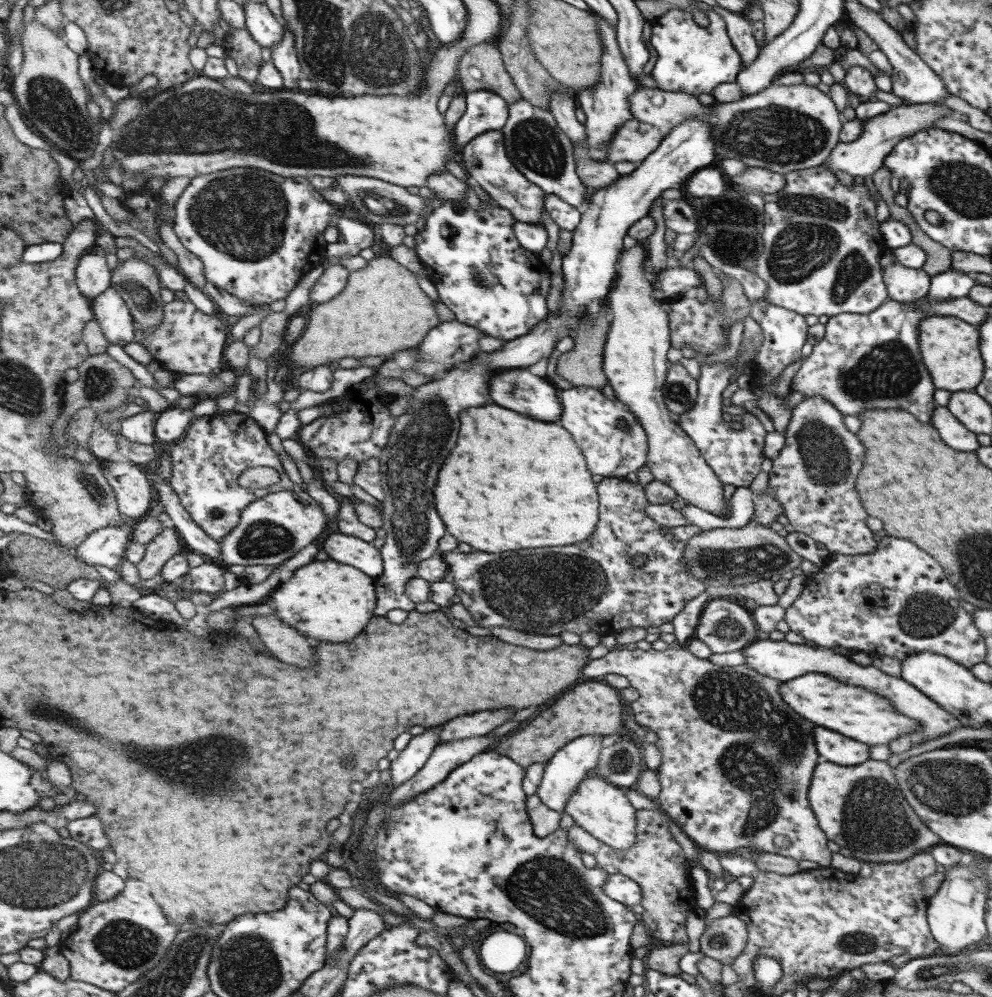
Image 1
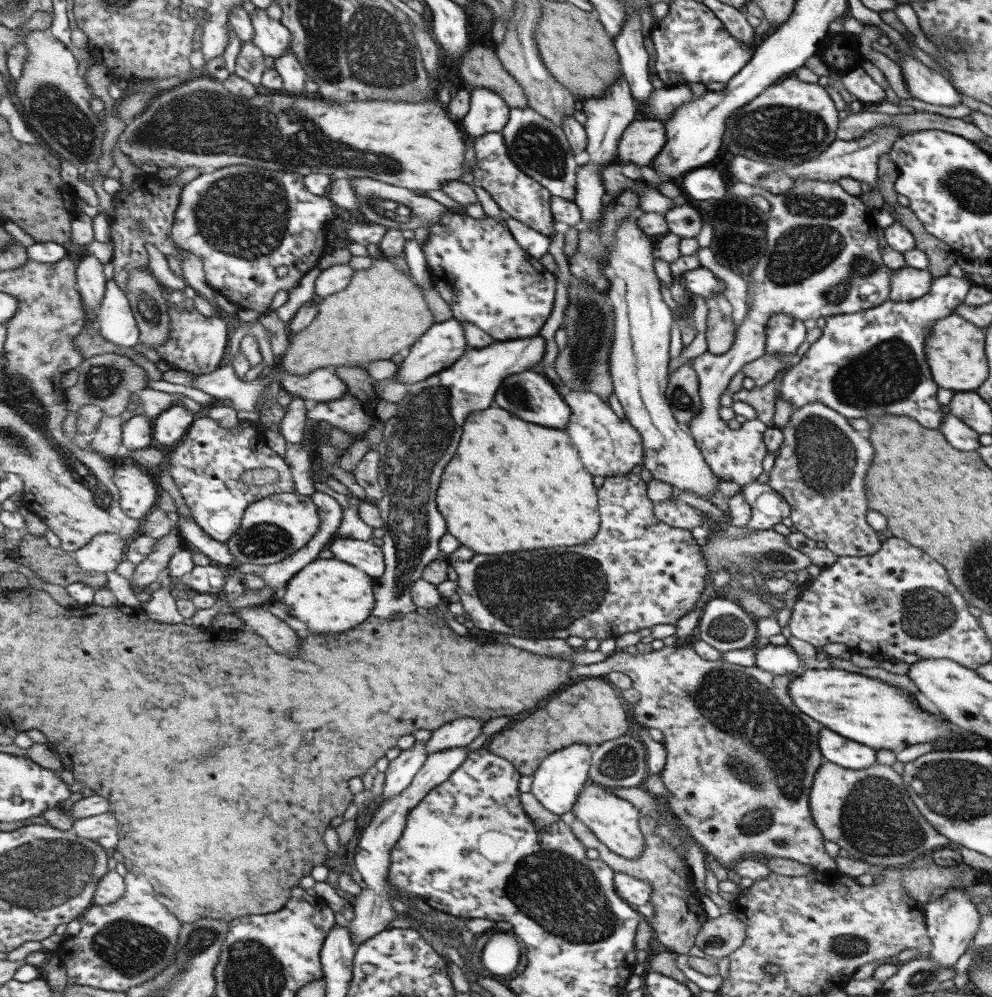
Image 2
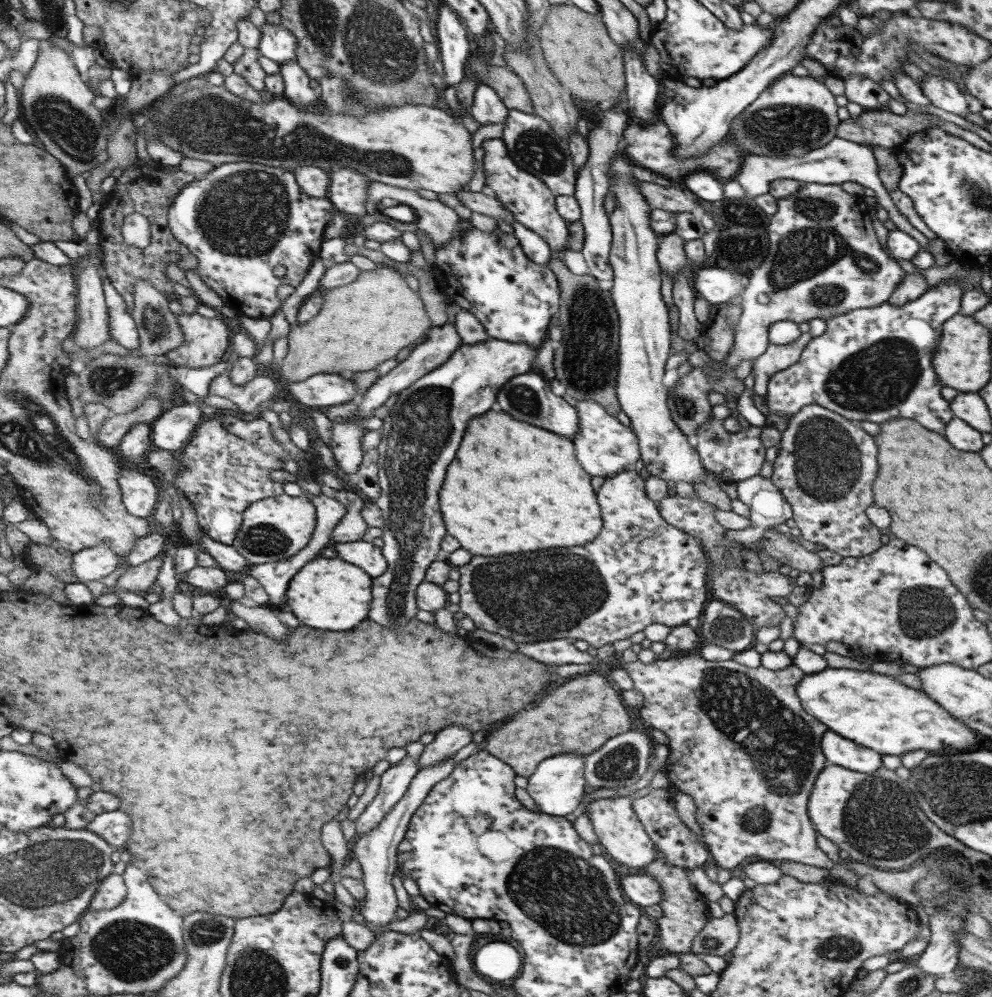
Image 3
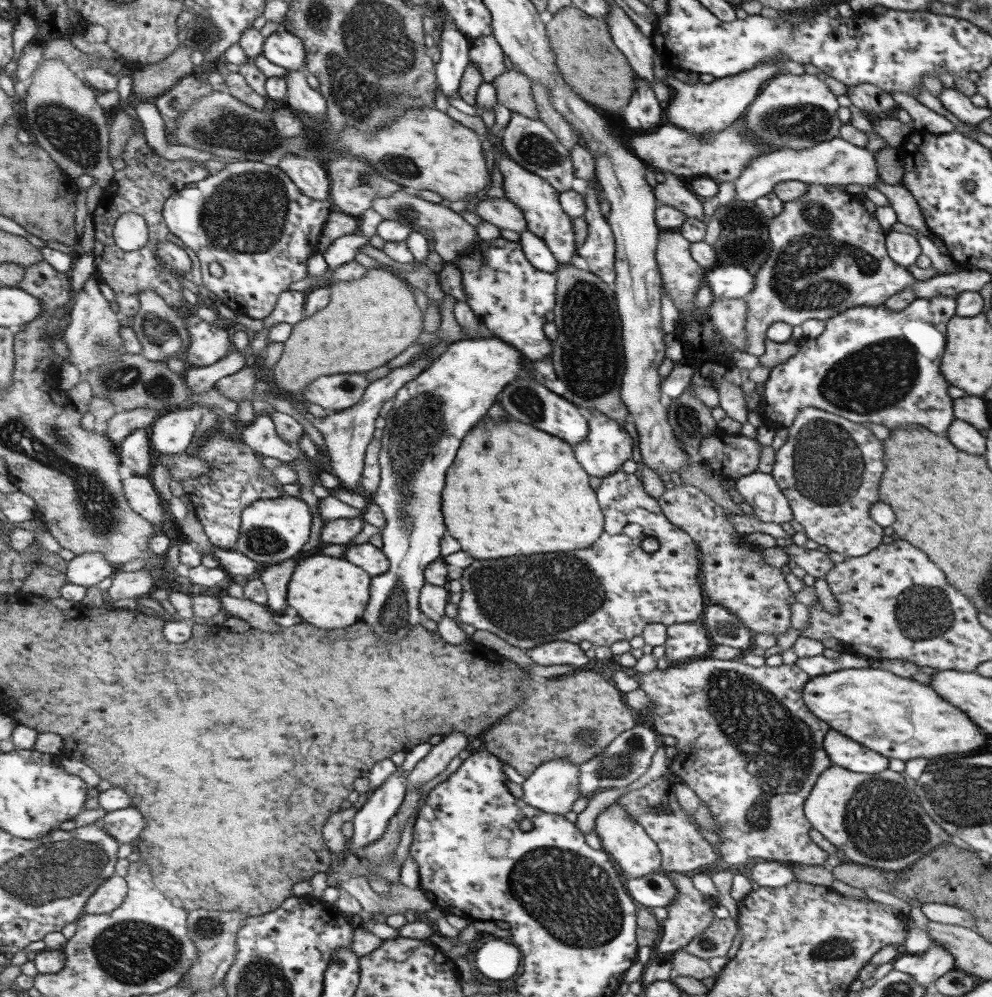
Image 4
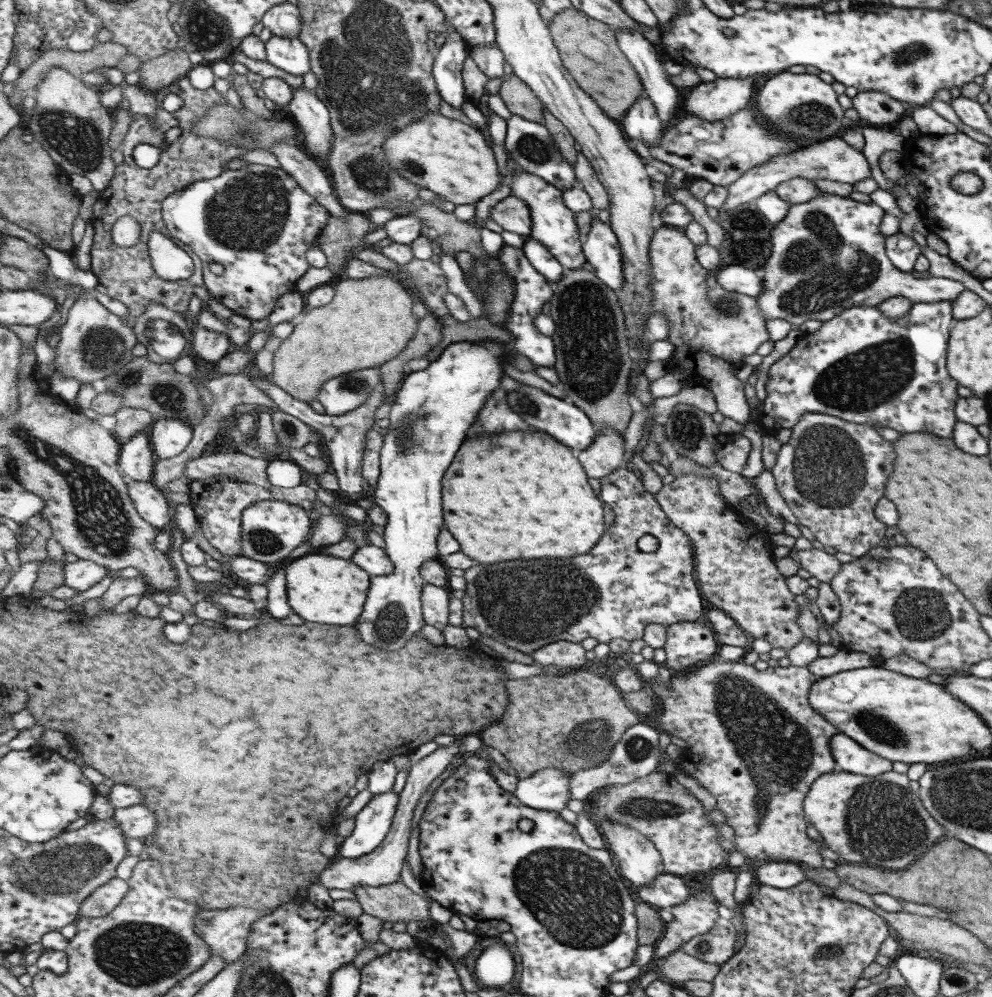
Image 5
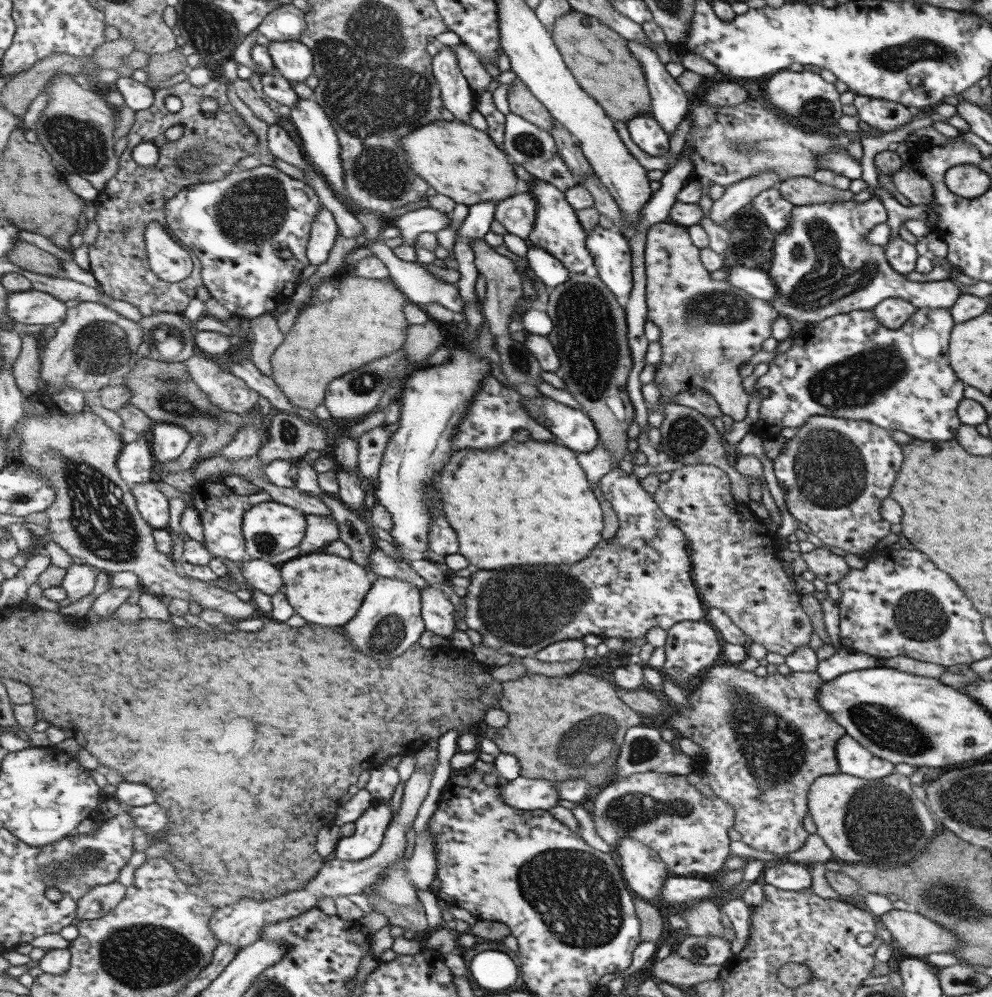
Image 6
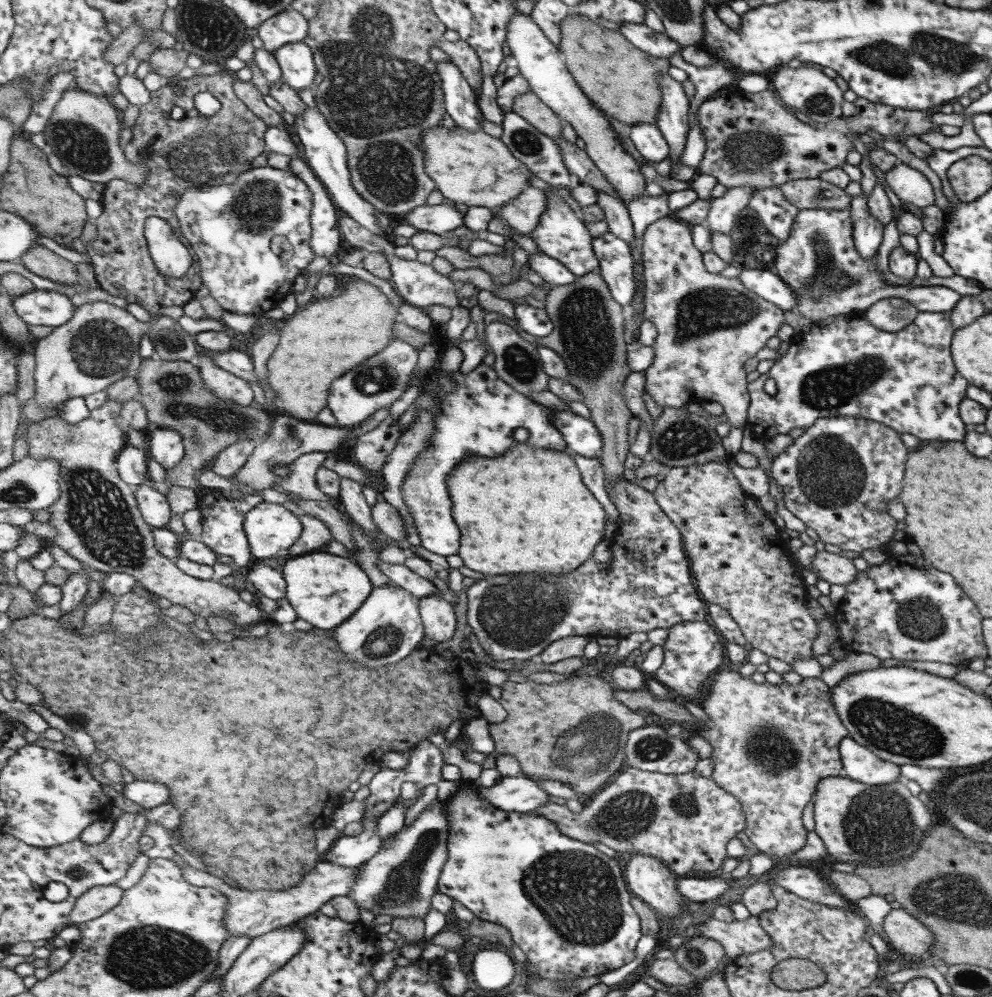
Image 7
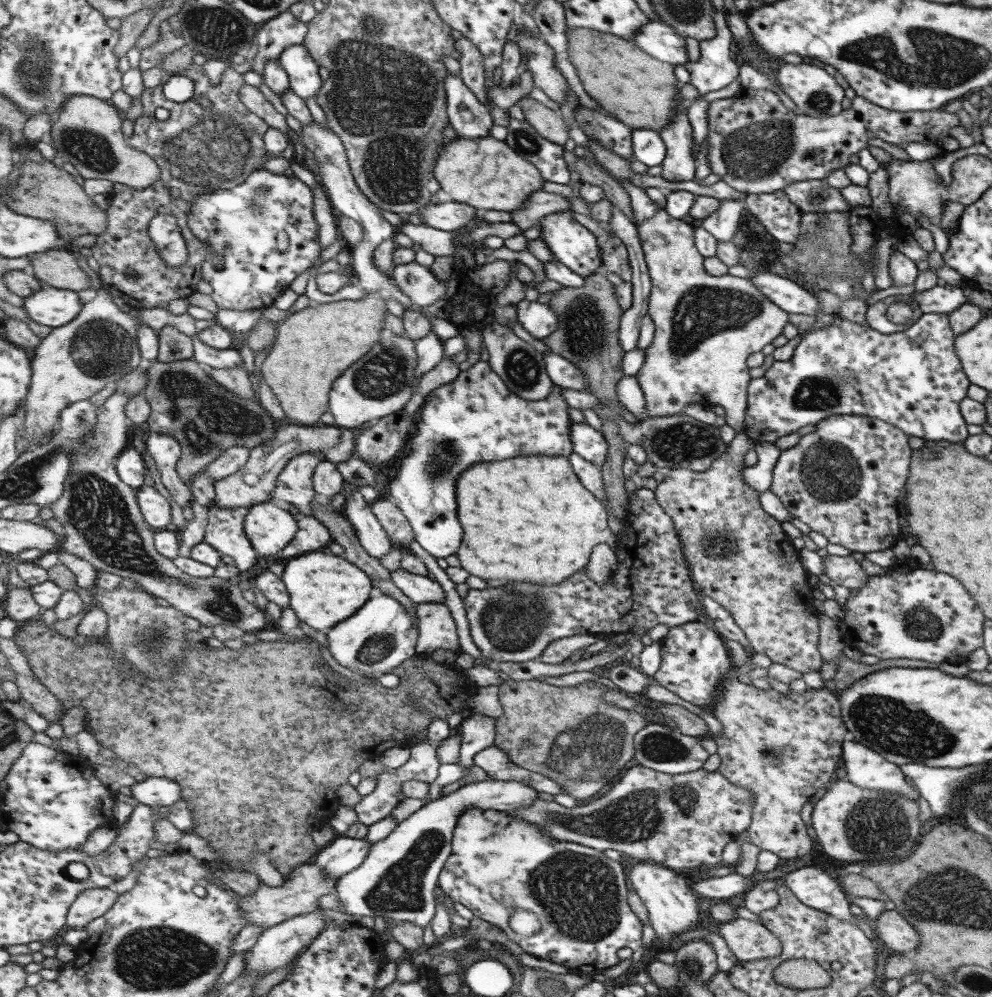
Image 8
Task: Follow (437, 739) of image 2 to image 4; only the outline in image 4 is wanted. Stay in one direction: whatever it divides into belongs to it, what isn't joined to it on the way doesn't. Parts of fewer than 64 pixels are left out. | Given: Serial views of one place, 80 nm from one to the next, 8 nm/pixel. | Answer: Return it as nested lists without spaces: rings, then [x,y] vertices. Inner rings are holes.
[[[453,732],[449,736],[443,736],[443,740],[426,754],[412,770],[411,776],[407,779],[408,792],[422,788],[424,783],[438,776],[447,770],[449,762],[463,750],[469,747],[471,736],[463,732]]]

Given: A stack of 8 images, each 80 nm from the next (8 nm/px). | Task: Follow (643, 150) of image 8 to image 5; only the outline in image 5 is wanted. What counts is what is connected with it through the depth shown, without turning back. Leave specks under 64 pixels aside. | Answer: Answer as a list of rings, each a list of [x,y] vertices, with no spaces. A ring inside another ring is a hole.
[[[644,92],[629,106],[618,123],[630,139],[638,140],[637,147],[644,148],[658,143],[664,128],[653,103]]]

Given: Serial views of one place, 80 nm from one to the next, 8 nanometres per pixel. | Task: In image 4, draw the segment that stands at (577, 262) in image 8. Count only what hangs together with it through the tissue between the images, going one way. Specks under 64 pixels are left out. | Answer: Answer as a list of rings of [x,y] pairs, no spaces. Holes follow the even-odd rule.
[[[494,147],[493,162],[496,162],[498,170],[503,176],[503,186],[506,197],[521,207],[525,219],[528,220],[529,231],[533,232],[549,246],[549,252],[553,254],[553,259],[559,265],[570,264],[571,258],[577,251],[575,247],[575,236],[573,235],[573,226],[571,219],[565,215],[563,207],[559,203],[559,193],[545,180],[541,175],[533,174],[530,170],[523,168],[518,162],[515,162],[505,148]]]

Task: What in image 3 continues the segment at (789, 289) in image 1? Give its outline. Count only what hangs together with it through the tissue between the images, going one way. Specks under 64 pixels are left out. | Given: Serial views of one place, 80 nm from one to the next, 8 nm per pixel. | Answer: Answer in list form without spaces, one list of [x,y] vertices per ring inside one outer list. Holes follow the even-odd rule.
[[[804,182],[793,194],[776,199],[776,205],[777,210],[770,216],[766,227],[767,255],[761,265],[748,274],[745,288],[740,294],[742,311],[734,326],[731,352],[720,362],[710,360],[701,349],[687,357],[691,367],[705,368],[714,378],[723,377],[725,372],[735,369],[741,360],[753,361],[761,356],[768,346],[768,326],[773,322],[791,321],[798,325],[812,318],[826,320],[850,310],[879,306],[889,299],[895,286],[905,276],[895,260],[884,254],[877,237],[871,235],[869,206],[863,199],[845,193],[840,185]],[[711,416],[702,425],[696,428],[695,450],[701,464],[706,470],[710,470],[719,481],[739,482],[760,474],[760,468],[764,463],[765,447],[759,439],[762,427],[749,425],[737,432],[728,432],[723,428],[721,420]]]

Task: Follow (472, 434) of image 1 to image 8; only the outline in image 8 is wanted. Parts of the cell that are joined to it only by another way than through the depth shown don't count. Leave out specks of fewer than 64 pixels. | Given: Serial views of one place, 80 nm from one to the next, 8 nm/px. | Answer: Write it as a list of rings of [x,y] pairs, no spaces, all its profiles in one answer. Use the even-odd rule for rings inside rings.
[[[565,455],[517,456],[503,462],[479,462],[461,474],[457,494],[459,518],[465,526],[465,546],[459,550],[461,567],[483,580],[559,584],[589,564],[591,548],[596,544],[616,542],[608,523],[610,510],[589,493]]]

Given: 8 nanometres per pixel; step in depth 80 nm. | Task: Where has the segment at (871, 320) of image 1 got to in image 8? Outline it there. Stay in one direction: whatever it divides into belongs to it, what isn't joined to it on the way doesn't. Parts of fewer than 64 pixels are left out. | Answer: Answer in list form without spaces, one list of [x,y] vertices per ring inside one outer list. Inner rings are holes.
[[[921,313],[905,330],[889,334],[871,329],[866,322],[857,324],[837,316],[828,327],[816,328],[803,335],[789,360],[773,361],[761,377],[750,379],[746,388],[743,432],[753,442],[773,443],[780,436],[796,432],[801,426],[815,424],[828,416],[855,415],[888,422],[908,437],[961,443],[968,432],[958,408],[960,400],[966,397],[965,391],[970,382],[961,370],[953,341],[948,315]]]

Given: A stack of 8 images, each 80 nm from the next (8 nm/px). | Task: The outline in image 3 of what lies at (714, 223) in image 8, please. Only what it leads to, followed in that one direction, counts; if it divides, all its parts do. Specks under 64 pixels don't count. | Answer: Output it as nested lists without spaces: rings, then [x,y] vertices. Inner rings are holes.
[[[833,137],[825,146],[816,148],[803,154],[803,156],[782,156],[781,158],[769,158],[768,156],[744,155],[740,160],[739,168],[735,174],[735,179],[745,192],[745,197],[752,199],[754,196],[767,193],[769,183],[773,179],[788,178],[798,180],[801,183],[838,184],[842,182],[856,182],[862,187],[870,188],[875,193],[874,198],[879,206],[886,210],[887,219],[897,227],[898,230],[909,234],[919,244],[923,251],[929,251],[929,239],[920,234],[907,219],[903,218],[895,208],[887,190],[883,188],[878,177],[878,168],[874,159],[872,145],[857,144]]]

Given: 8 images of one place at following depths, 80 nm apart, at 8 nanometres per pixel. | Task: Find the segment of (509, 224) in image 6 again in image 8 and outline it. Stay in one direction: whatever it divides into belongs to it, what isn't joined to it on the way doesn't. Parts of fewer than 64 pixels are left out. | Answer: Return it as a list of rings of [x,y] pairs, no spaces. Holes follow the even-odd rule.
[[[538,190],[530,194],[519,210],[510,213],[512,223],[517,224],[523,231],[539,225],[541,220],[548,215],[559,213],[559,211],[570,211],[567,199],[554,193]]]

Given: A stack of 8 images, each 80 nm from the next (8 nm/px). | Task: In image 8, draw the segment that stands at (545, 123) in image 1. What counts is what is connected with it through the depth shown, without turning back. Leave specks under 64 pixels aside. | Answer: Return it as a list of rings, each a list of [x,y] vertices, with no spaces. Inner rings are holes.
[[[512,118],[505,141],[523,158],[539,168],[542,177],[555,184],[568,184],[570,170],[562,157],[562,146],[549,142],[527,120]]]

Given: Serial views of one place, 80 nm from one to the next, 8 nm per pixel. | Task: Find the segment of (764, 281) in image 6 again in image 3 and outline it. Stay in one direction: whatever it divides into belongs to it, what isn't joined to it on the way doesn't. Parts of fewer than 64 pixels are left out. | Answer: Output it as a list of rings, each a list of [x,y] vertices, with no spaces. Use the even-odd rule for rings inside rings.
[[[697,267],[690,282],[697,296],[713,303],[727,303],[732,297],[740,295],[745,288],[745,276],[736,270]]]

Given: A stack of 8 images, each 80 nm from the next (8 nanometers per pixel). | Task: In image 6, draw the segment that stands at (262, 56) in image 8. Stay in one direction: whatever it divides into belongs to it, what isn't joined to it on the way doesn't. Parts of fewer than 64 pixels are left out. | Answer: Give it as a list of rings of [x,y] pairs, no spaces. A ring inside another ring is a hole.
[[[289,3],[269,14],[258,30],[269,42],[299,41],[307,26],[305,12]]]

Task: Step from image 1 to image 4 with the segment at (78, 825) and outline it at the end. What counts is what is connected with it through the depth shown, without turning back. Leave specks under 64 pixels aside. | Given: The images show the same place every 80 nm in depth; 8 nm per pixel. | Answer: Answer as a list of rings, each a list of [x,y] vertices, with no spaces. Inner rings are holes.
[[[133,807],[107,812],[99,821],[102,821],[105,831],[121,844],[136,843],[141,832],[147,828],[145,817],[141,811]]]

